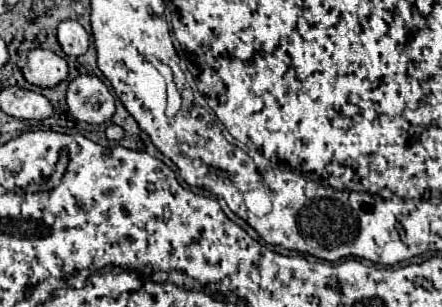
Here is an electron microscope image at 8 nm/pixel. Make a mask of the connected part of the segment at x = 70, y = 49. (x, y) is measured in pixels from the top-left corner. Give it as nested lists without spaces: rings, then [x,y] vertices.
[[[63,21],[59,25],[59,43],[65,55],[83,55],[89,47],[89,35],[77,21]]]

